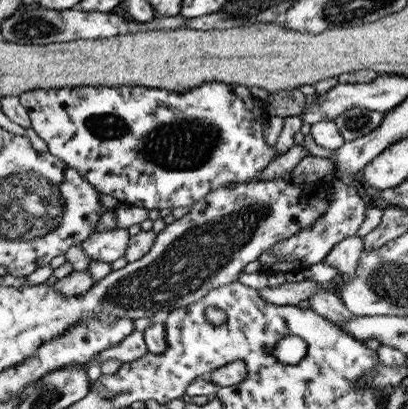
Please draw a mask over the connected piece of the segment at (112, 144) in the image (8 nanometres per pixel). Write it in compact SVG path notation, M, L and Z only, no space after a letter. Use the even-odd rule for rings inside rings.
M211 80L184 91L167 91L162 88L142 87L137 84L116 87L76 86L62 88L34 88L17 95L20 105L28 115L29 127L46 144L47 153L61 159L66 167L73 167L82 179L86 180L98 193L114 197L119 204L126 204L144 209L170 209L174 207L190 207L213 189L229 186L231 183L256 181L264 166L280 153L272 146L266 146L261 136L261 123L265 117L260 99L248 92L248 87L238 84L220 83Z

